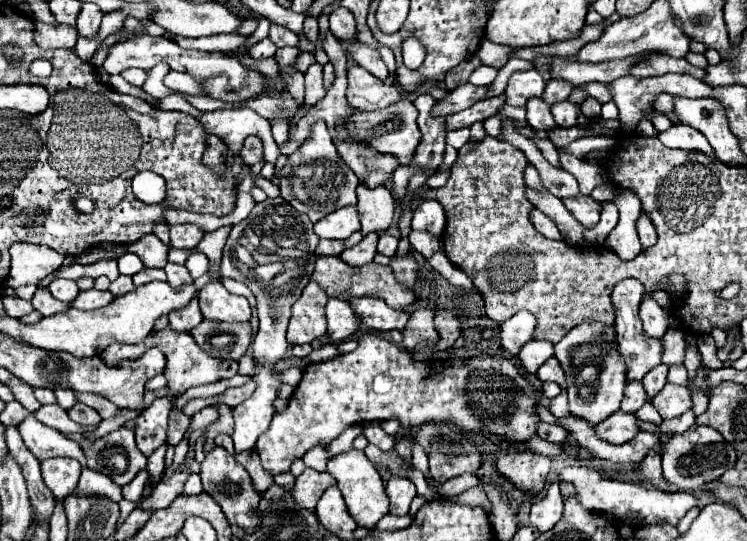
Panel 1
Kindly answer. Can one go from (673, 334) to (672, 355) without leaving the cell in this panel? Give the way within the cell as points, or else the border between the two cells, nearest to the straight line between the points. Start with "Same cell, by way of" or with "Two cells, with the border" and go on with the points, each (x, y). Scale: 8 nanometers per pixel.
Same cell, by way of (670, 345)

